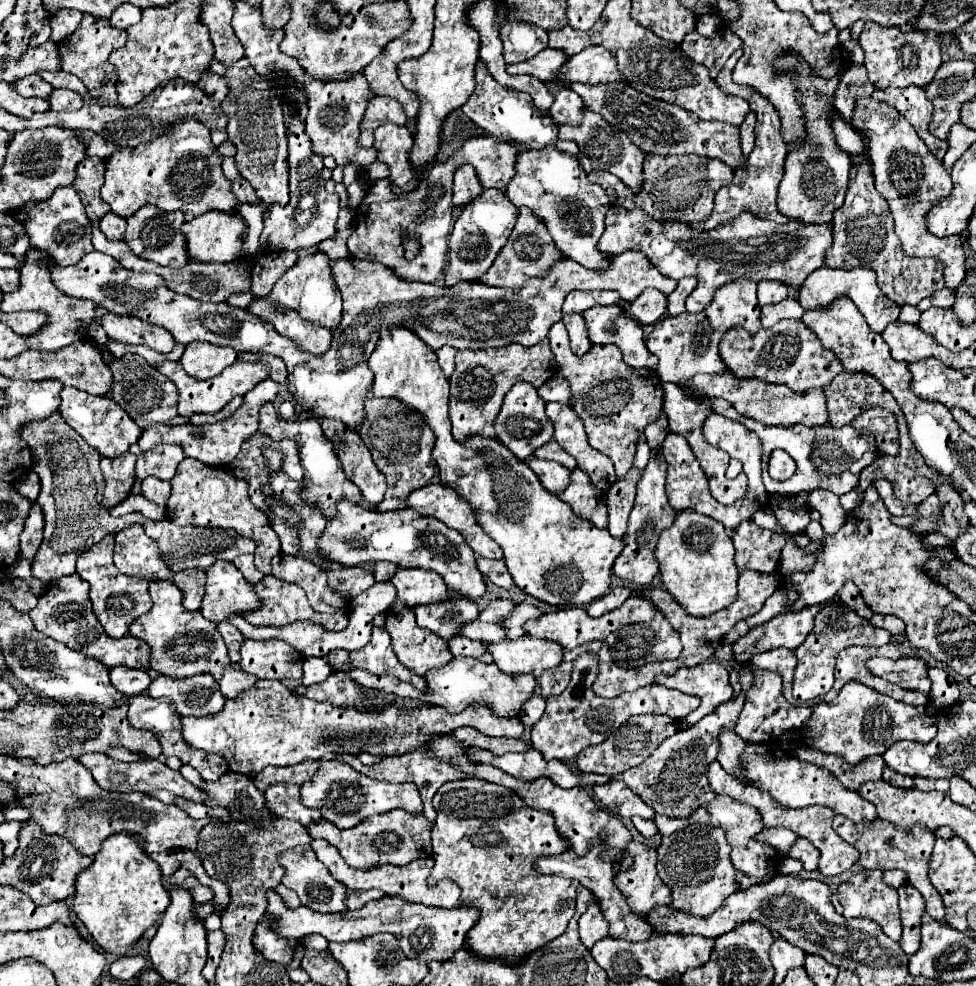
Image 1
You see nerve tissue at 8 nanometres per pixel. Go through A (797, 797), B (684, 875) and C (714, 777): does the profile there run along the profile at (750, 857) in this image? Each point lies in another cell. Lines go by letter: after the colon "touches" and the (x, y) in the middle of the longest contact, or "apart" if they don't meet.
A: apart
B: touches (727, 844)
C: touches (745, 804)

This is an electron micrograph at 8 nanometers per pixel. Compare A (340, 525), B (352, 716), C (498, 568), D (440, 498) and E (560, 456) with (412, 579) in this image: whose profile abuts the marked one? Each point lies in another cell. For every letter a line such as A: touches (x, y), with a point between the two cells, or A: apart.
A: touches (430, 570)
B: apart
C: apart
D: apart
E: apart

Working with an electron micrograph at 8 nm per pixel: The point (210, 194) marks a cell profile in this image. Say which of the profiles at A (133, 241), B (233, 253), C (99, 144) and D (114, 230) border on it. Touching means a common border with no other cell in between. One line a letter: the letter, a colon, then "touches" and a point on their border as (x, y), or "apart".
A: touches (158, 209)
B: touches (210, 210)
C: touches (110, 154)
D: touches (118, 214)

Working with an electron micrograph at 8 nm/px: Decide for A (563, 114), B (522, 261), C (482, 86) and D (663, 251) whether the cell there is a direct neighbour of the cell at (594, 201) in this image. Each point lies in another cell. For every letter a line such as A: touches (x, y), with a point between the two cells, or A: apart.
A: apart
B: touches (545, 228)
C: touches (536, 149)
D: touches (601, 234)

